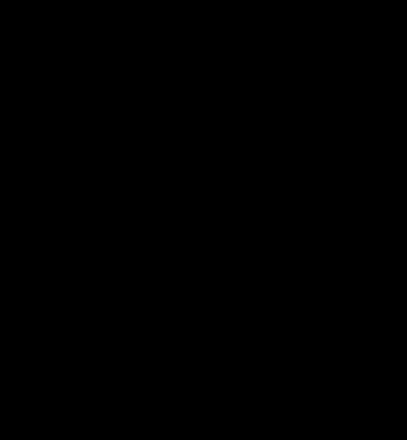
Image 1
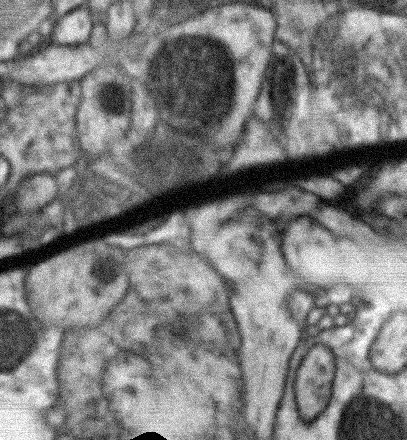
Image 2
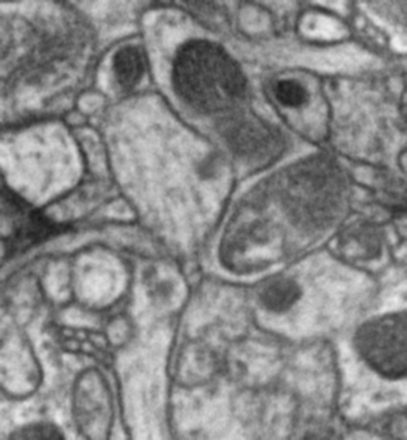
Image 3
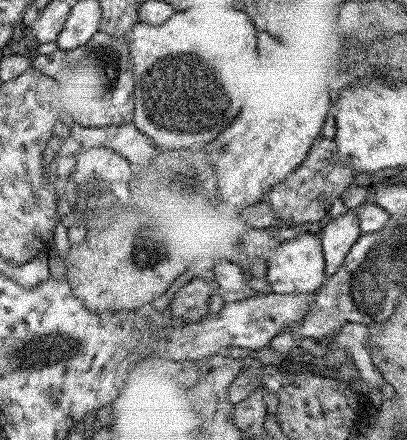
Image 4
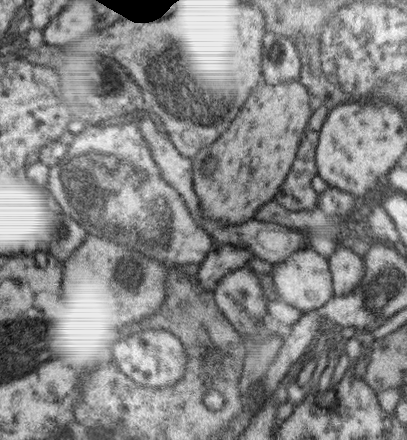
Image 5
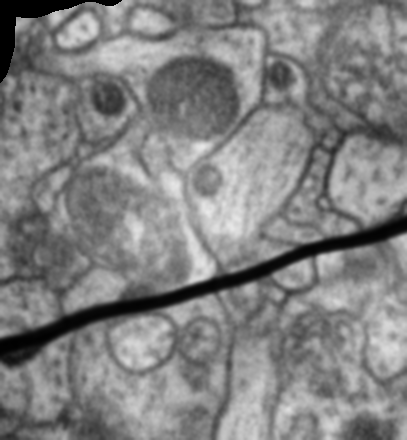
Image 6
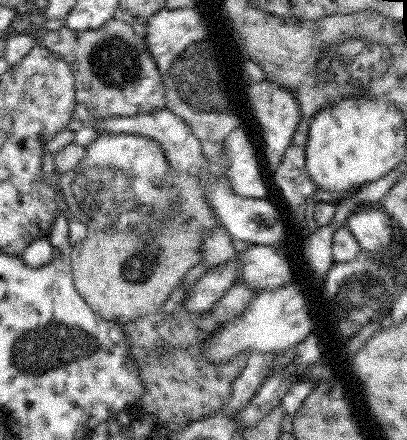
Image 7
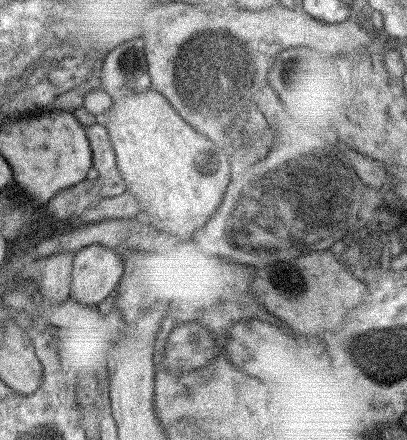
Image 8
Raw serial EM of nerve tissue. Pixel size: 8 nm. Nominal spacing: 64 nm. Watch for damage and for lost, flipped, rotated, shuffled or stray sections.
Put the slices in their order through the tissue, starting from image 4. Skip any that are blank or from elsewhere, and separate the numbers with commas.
4, 7, 5, 6, 8, 3, 2

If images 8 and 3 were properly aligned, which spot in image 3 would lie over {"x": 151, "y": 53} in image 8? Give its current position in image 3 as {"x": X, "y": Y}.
{"x": 152, "y": 52}

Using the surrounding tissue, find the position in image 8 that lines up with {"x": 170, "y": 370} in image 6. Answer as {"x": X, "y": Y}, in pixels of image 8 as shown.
{"x": 227, "y": 377}

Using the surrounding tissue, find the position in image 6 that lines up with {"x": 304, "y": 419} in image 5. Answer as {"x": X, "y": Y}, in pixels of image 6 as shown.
{"x": 304, "y": 395}

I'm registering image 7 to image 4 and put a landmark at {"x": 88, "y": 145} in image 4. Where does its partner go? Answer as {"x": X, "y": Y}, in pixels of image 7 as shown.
{"x": 107, "y": 137}

